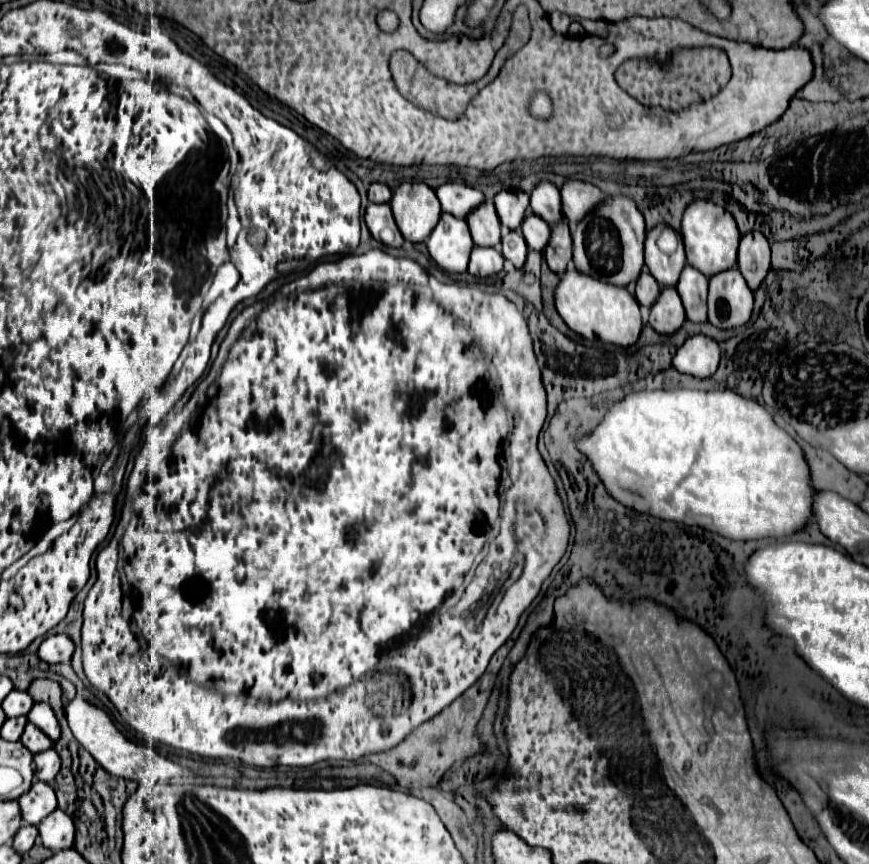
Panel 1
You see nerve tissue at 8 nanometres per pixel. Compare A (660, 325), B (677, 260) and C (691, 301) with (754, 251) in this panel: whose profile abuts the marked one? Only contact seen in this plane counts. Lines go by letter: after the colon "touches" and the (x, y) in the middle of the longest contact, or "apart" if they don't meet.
A: apart
B: apart
C: apart

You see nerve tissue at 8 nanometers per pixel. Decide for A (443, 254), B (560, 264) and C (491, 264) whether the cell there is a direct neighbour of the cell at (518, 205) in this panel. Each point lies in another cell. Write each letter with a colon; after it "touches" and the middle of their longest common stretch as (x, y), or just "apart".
A: apart
B: apart
C: apart

